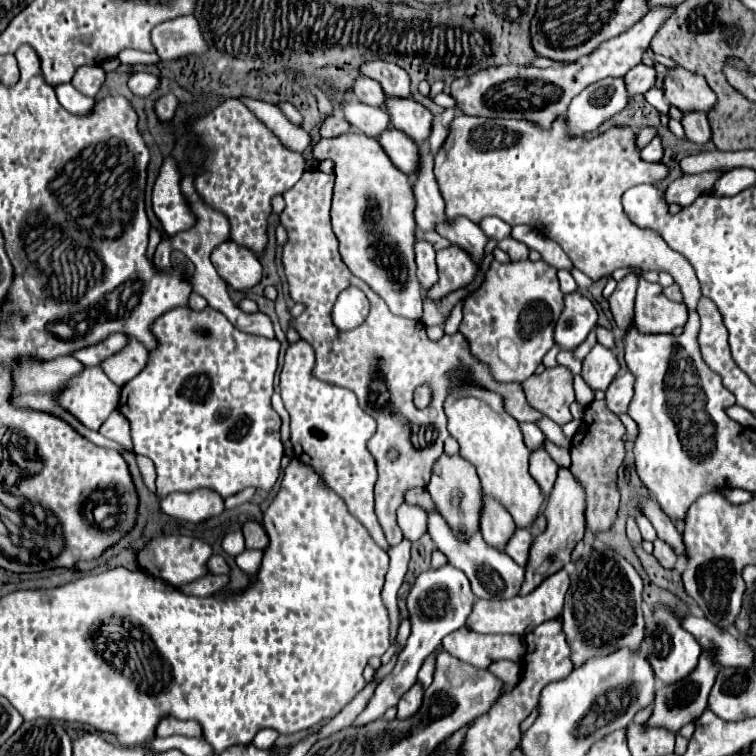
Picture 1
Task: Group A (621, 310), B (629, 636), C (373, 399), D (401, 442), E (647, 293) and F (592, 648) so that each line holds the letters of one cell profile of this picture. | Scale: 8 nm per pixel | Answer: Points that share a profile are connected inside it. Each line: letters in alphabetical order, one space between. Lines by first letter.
A
B F
C D
E

